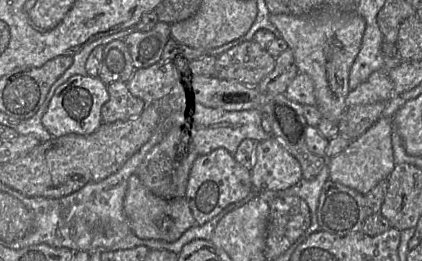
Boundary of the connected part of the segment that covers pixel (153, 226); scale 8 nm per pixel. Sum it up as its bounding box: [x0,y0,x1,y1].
[124,174,196,242]

